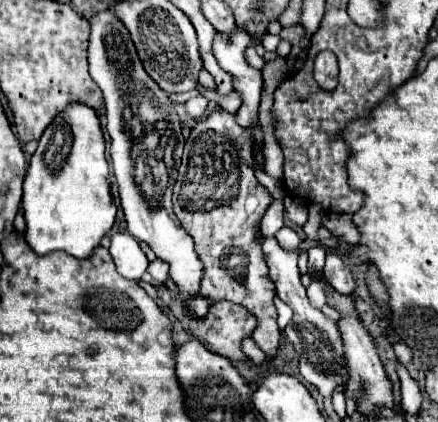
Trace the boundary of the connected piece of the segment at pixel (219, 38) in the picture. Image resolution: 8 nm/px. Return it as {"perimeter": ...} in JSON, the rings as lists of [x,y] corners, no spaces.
{"perimeter":[[[235,27],[229,35],[225,33],[217,33],[215,35],[215,43],[213,43],[213,51],[215,51],[215,59],[219,63],[219,67],[229,73],[233,77],[233,91],[237,91],[241,95],[241,107],[235,115],[237,123],[251,135],[251,143],[255,145],[255,137],[253,137],[253,127],[259,119],[259,97],[261,97],[261,71],[255,71],[255,67],[251,67],[245,61],[245,51],[247,47],[253,43],[251,35],[247,35],[247,31],[243,31],[241,27]]]}

